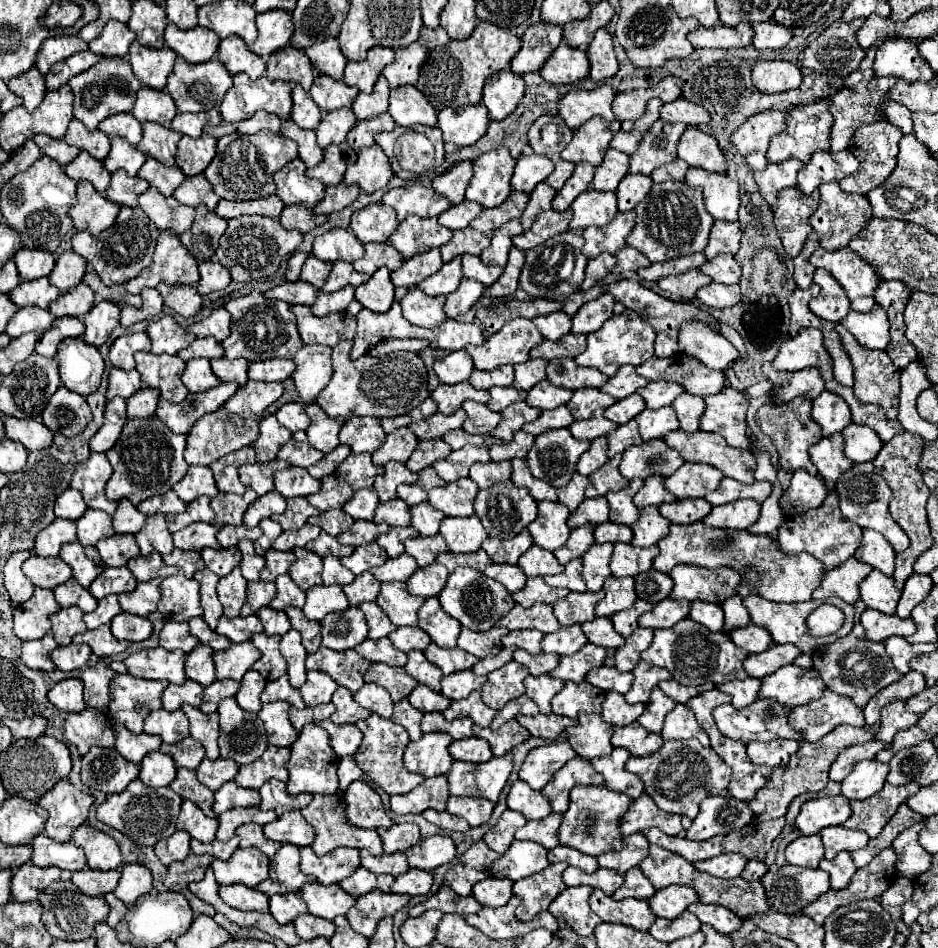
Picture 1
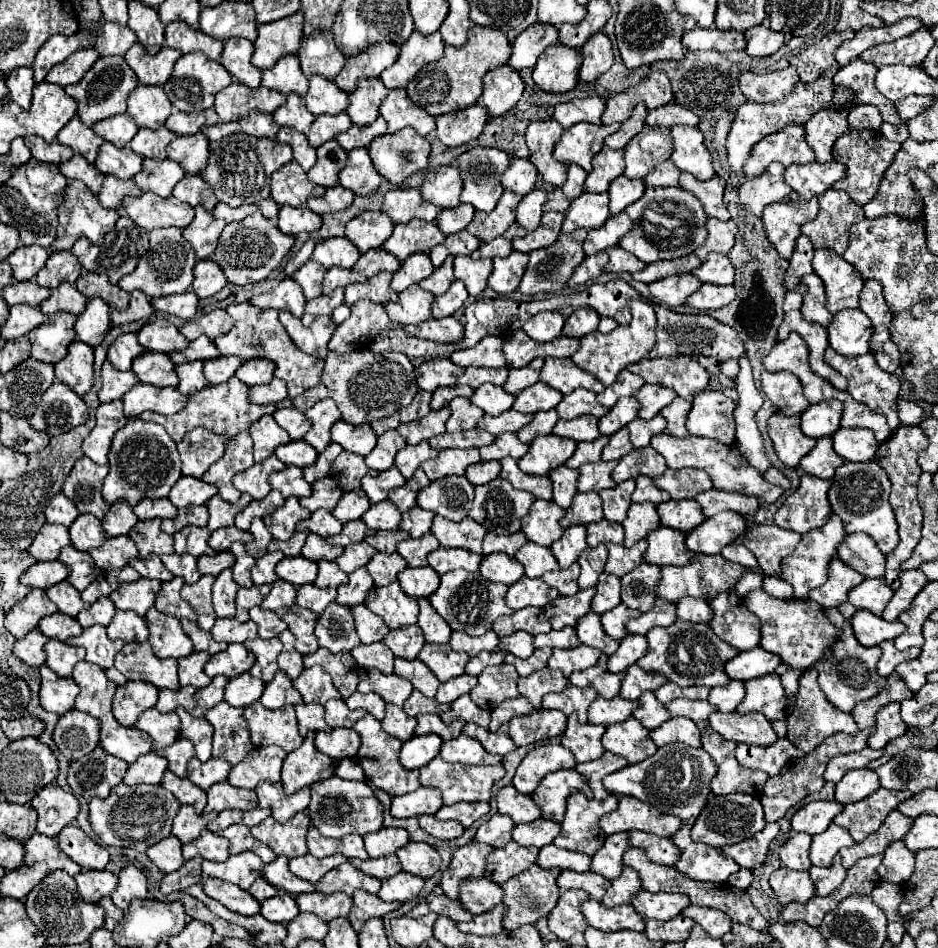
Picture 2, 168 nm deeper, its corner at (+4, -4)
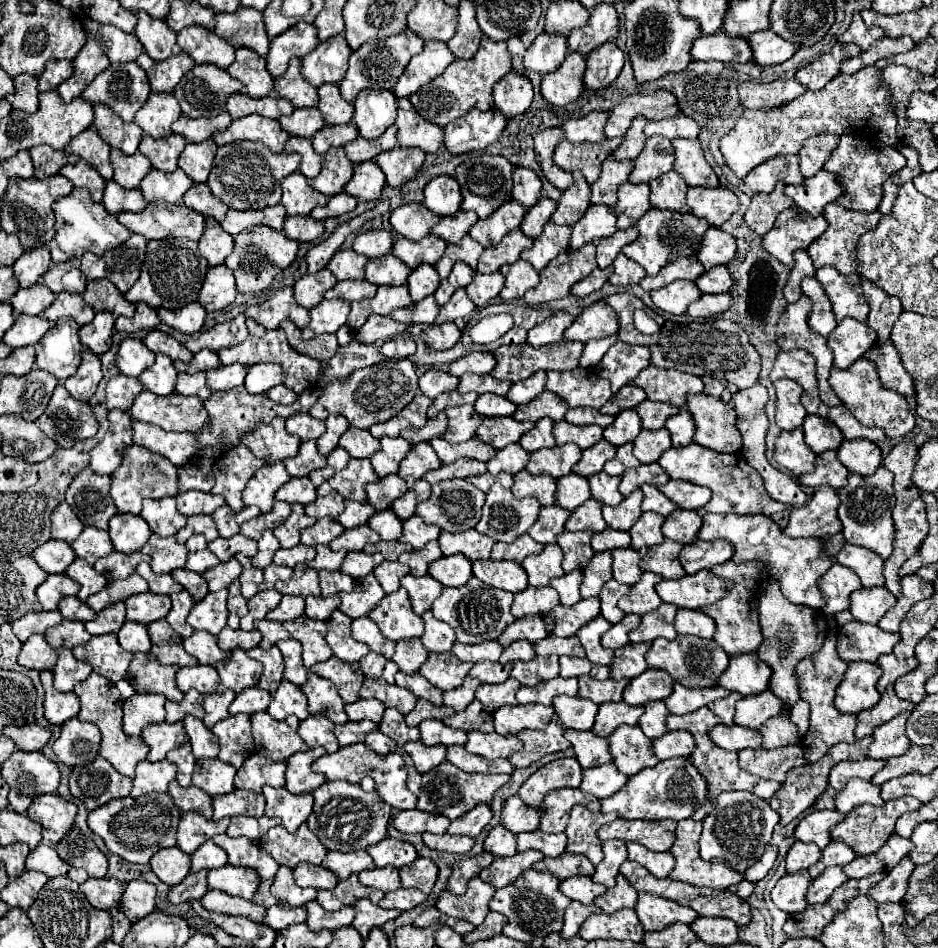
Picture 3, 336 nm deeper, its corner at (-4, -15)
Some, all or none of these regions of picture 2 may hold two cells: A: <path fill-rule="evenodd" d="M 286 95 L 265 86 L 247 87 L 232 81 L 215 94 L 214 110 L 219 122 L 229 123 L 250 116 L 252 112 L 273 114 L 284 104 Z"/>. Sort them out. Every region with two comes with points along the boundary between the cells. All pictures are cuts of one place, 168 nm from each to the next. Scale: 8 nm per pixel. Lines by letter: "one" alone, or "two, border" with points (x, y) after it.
A: one

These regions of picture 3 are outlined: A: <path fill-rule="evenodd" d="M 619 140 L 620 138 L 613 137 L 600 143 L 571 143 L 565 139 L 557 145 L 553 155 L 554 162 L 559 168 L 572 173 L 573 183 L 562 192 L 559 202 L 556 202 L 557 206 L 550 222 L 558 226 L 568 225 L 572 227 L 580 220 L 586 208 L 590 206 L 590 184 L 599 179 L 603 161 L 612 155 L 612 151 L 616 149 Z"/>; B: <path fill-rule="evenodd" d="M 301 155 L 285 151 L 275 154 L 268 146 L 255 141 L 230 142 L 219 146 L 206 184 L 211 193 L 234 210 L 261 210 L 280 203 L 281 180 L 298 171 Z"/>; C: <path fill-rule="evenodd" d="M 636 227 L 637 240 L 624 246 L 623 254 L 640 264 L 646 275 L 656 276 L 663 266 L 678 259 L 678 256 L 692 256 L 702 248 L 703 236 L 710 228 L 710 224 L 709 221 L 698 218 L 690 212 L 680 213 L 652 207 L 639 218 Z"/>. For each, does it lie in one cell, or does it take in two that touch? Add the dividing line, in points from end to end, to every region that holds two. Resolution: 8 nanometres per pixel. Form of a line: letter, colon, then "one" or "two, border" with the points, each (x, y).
A: two, border (571, 172), (577, 170), (589, 185)
B: one
C: one

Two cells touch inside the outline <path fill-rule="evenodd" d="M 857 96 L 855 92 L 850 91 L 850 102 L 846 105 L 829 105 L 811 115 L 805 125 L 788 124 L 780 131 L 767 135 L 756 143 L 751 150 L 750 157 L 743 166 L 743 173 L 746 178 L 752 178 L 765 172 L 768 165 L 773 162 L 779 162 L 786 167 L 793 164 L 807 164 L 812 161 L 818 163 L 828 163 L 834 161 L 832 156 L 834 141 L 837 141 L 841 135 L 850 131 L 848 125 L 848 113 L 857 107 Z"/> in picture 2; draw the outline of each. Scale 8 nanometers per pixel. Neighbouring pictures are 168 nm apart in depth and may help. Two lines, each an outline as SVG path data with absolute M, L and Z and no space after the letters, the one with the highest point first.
M850 91L850 102L846 105L829 105L811 115L804 125L805 139L815 151L818 163L834 161L832 156L834 141L850 131L848 113L857 107L857 96Z
M788 124L780 131L767 135L756 143L743 166L746 178L765 172L768 165L779 162L786 167L816 161L815 151L805 139L804 125Z

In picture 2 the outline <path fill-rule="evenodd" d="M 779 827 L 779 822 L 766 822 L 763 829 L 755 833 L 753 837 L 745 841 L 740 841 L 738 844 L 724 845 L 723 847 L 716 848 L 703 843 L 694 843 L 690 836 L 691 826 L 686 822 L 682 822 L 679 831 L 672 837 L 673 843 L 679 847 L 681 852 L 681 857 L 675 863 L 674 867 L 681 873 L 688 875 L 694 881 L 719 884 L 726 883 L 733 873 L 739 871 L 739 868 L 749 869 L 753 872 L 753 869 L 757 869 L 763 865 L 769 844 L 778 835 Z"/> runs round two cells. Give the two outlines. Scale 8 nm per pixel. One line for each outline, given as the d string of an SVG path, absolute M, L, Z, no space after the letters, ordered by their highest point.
M682 822L681 828L672 837L679 847L681 857L675 863L675 869L685 873L694 881L723 884L739 871L740 866L728 857L723 857L718 848L694 843L690 836L691 826Z
M766 822L761 831L755 833L751 838L740 841L734 845L724 845L719 847L719 852L723 857L733 859L742 869L757 869L763 865L769 844L779 833L779 822Z

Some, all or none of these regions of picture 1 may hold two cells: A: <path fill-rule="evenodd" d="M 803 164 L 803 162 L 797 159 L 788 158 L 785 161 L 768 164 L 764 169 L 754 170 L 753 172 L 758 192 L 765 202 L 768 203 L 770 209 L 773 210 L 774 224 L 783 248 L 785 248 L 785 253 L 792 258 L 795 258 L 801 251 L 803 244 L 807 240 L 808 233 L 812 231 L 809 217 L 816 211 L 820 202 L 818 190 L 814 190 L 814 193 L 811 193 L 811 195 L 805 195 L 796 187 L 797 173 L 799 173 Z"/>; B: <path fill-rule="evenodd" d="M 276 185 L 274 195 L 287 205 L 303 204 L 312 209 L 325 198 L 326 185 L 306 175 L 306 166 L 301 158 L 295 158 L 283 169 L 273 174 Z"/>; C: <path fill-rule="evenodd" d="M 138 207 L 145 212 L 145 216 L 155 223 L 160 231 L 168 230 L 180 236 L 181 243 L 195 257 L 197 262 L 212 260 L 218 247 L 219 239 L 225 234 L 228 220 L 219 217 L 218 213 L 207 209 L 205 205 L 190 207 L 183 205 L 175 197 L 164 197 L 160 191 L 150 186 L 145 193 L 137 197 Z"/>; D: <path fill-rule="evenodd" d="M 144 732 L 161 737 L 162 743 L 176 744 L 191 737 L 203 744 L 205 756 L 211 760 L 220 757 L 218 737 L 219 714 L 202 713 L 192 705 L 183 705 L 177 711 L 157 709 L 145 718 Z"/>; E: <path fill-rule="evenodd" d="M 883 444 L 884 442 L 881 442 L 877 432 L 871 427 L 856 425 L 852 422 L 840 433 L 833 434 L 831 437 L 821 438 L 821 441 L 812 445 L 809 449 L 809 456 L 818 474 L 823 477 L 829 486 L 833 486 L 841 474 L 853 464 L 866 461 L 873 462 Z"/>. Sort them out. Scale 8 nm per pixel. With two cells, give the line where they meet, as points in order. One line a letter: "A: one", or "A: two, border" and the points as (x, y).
A: two, border (795, 186), (783, 188), (778, 193), (773, 210)
B: one
C: two, border (194, 208), (195, 214), (192, 223), (180, 236)
D: two, border (181, 708), (188, 720), (190, 736)
E: two, border (841, 432), (843, 440), (842, 450), (853, 463)

